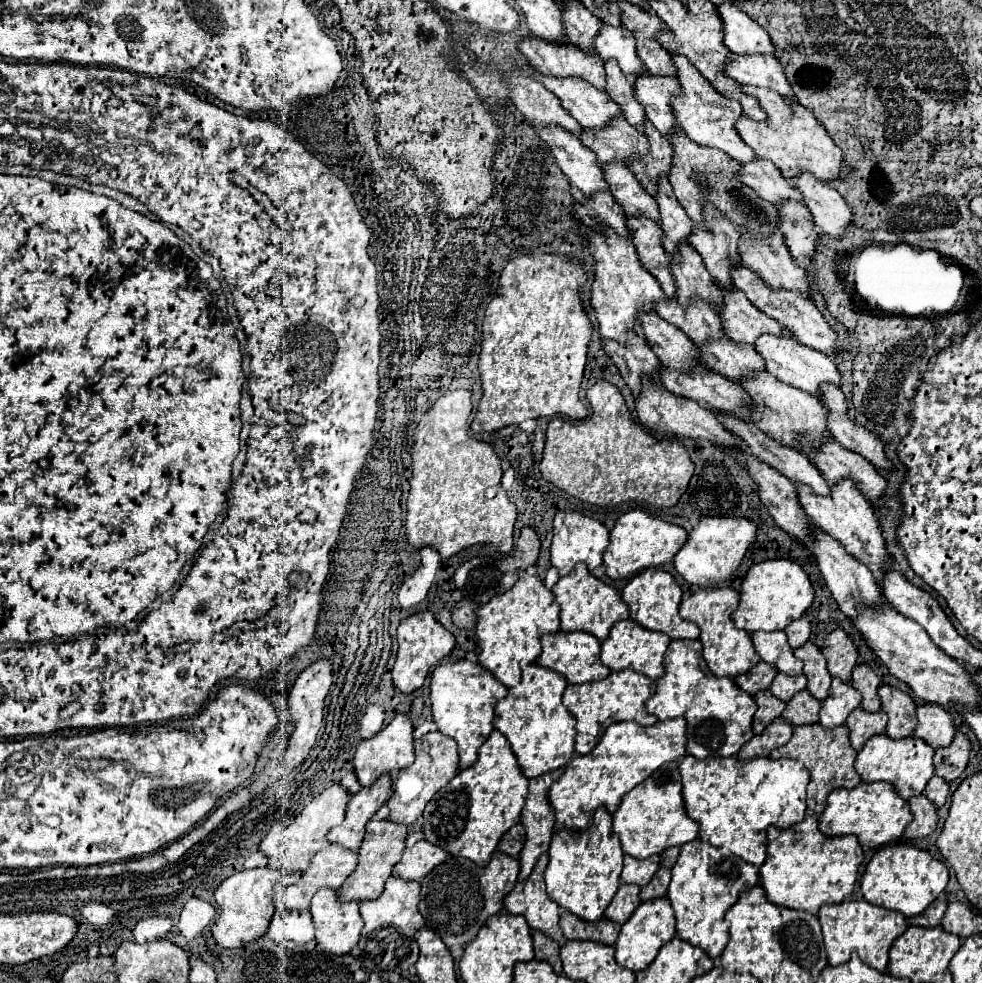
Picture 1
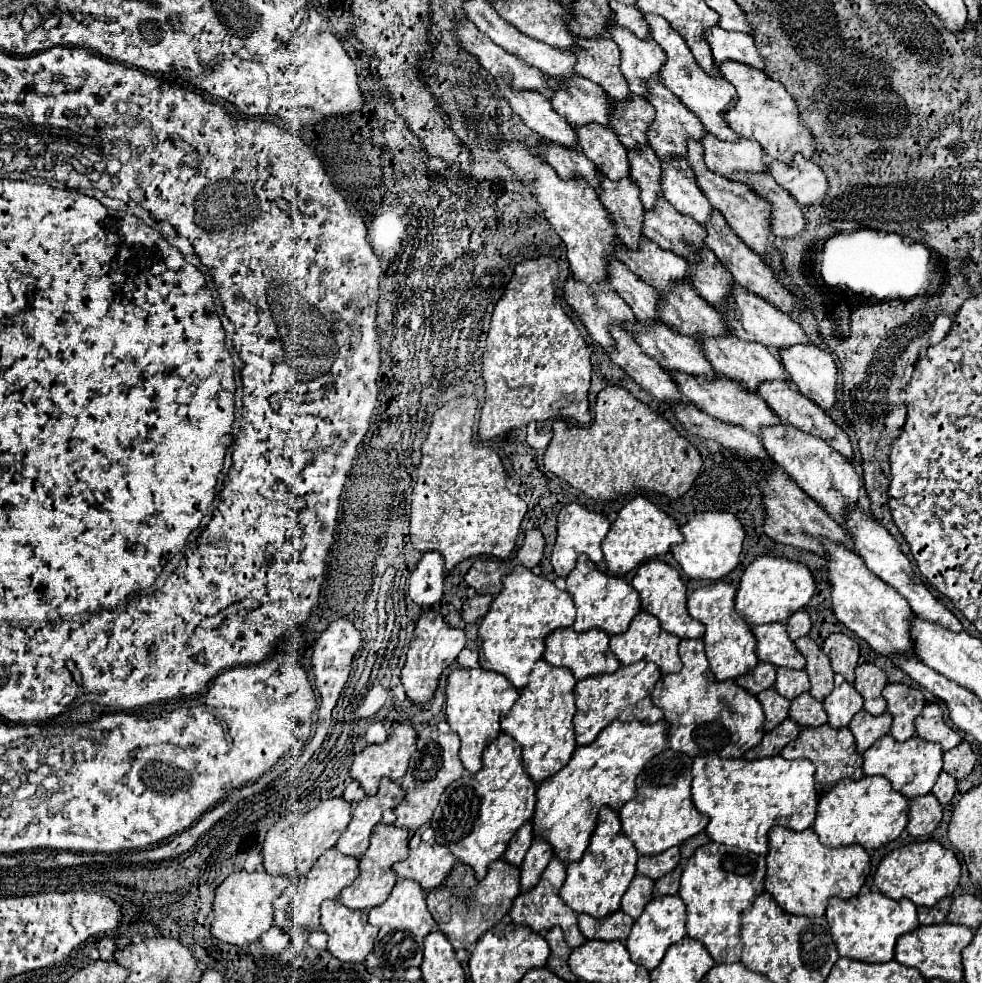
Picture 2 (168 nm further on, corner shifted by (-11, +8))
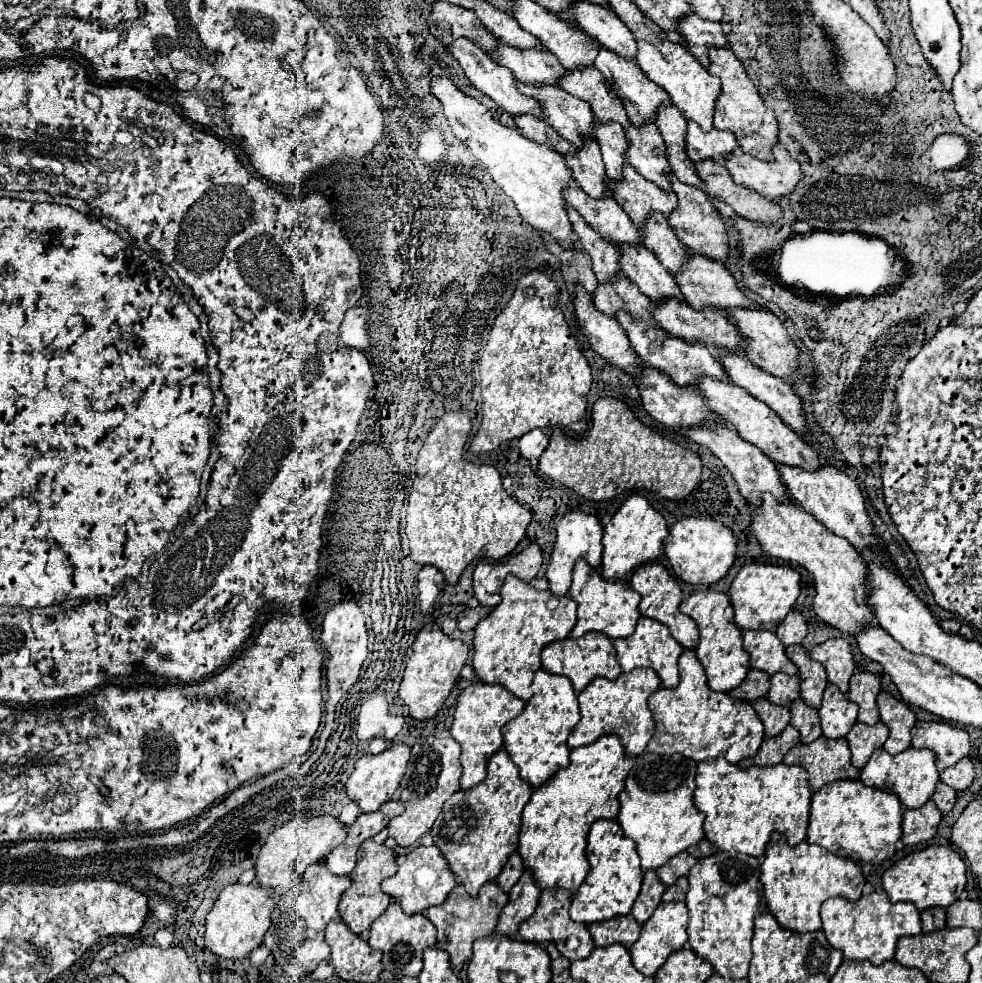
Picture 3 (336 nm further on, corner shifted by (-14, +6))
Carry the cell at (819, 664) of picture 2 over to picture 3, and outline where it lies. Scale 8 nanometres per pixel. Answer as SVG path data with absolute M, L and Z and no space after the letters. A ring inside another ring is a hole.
M801 645L787 647L785 653L797 665L797 669L799 669L797 677L799 677L799 685L801 685L801 699L809 707L819 709L823 691L827 687L827 673L825 673L823 665L819 665L817 661L813 661L809 657L809 653Z

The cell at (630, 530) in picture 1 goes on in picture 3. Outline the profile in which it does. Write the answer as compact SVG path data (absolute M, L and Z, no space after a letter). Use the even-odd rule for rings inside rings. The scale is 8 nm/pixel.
M631 495L611 517L603 529L603 559L601 559L601 577L607 581L619 581L635 567L655 561L663 555L663 539L667 537L665 519L647 503L641 495Z

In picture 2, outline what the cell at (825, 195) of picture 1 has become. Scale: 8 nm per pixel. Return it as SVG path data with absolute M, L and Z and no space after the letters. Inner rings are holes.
M796 155L792 165L780 161L768 163L768 173L778 185L790 191L800 205L818 205L828 195L828 179L824 171L820 171L814 161L804 159L802 155Z

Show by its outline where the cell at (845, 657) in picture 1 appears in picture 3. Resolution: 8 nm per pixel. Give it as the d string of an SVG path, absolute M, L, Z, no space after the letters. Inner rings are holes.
M829 639L809 651L809 657L819 661L825 671L829 683L835 683L841 693L847 693L849 679L855 671L851 647L845 639Z

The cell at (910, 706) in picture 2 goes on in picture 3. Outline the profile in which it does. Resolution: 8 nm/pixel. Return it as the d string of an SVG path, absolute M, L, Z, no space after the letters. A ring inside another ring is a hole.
M879 693L877 697L879 719L889 727L889 739L883 749L891 755L905 751L911 745L911 727L915 725L913 711L889 693Z

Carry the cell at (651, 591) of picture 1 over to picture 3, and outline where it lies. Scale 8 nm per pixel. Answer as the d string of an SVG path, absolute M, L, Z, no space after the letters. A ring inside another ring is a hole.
M645 563L639 569L635 569L633 577L631 577L631 587L641 595L641 605L639 605L641 615L663 623L669 629L669 633L673 635L673 639L681 647L685 647L685 649L693 649L695 647L695 643L699 641L699 629L697 629L695 621L691 621L691 617L687 617L687 615L683 615L679 611L679 603L681 603L681 597L683 597L681 589L679 589L677 581L669 575L669 571L663 565Z

